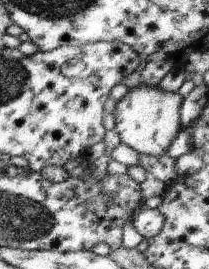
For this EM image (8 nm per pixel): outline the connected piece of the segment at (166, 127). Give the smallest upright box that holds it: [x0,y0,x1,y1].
[112,85,181,156]

